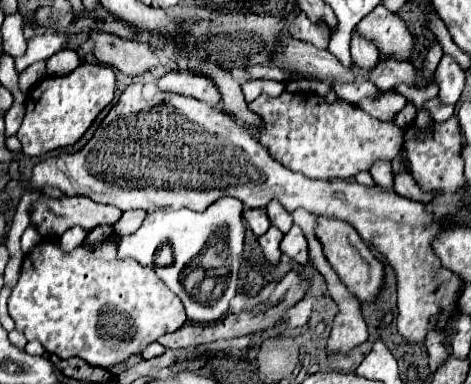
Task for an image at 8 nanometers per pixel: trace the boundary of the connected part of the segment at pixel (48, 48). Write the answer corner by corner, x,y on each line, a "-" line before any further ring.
44,33
44,35
34,35
28,41
28,49
22,57
16,59
16,71
22,73
26,67
30,67
36,61
44,61
52,57
56,51
64,49
66,45
66,35
62,33

